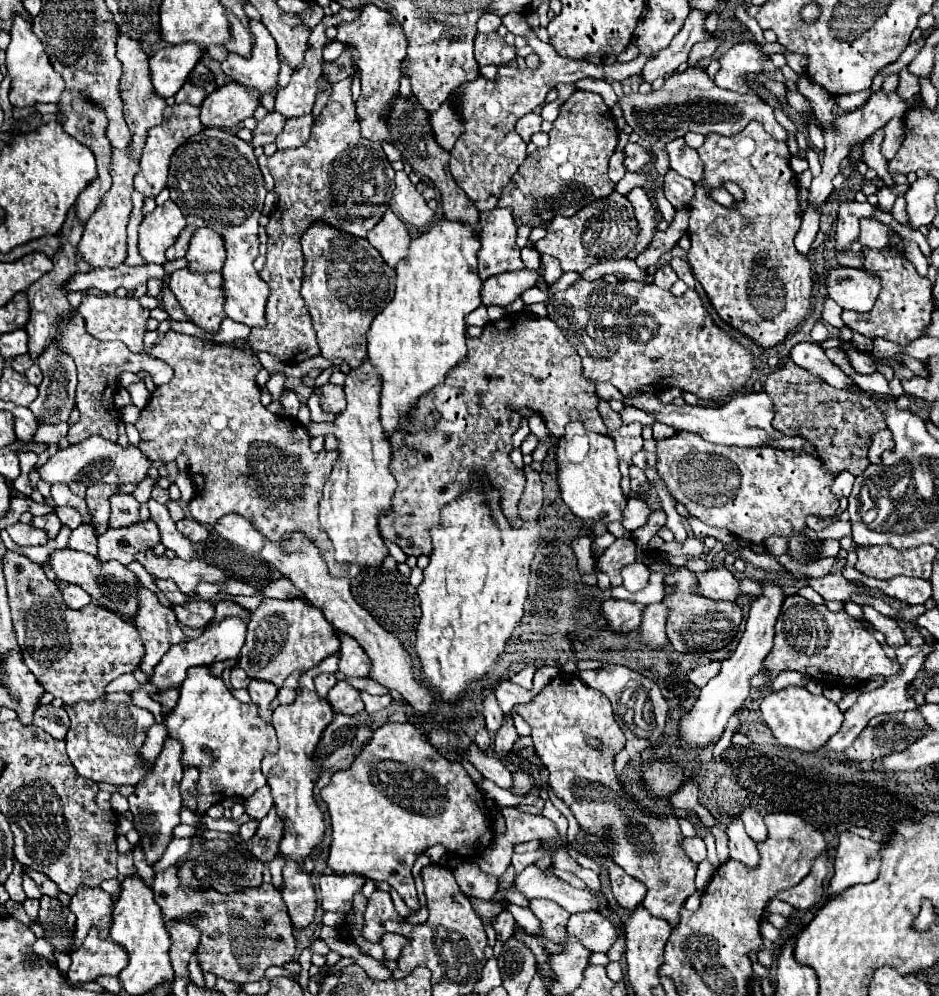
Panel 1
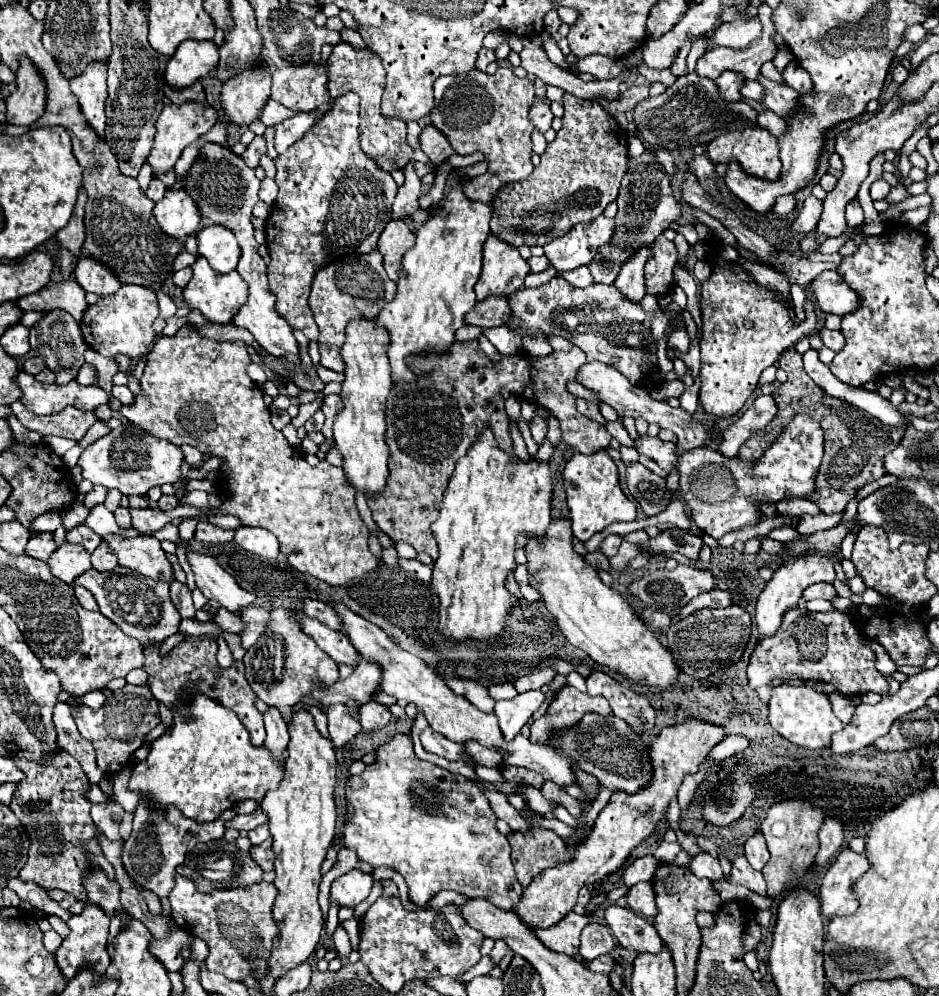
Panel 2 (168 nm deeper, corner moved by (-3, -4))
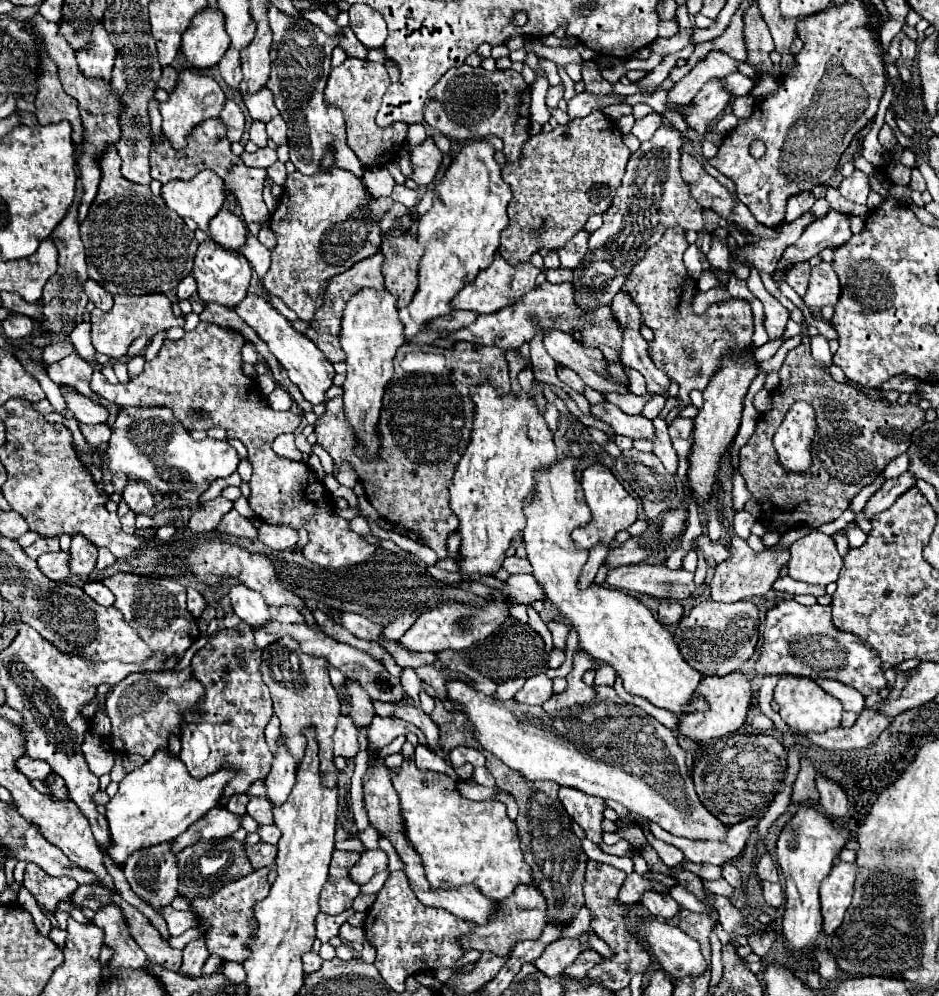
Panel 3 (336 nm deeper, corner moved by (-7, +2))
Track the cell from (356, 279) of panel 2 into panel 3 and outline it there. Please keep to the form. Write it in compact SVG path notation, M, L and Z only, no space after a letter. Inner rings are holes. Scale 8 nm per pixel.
M375 253L373 257L365 259L365 261L359 261L357 265L353 265L353 269L333 277L327 285L327 291L325 291L325 297L323 297L323 305L321 309L315 313L315 319L311 321L309 329L307 329L307 337L325 353L327 361L331 363L339 363L339 361L345 361L345 353L339 345L339 323L341 323L341 313L345 309L345 301L357 293L359 289L363 287L375 287L375 289L385 289L383 285L383 275L381 275L381 263L383 263L383 255L381 253Z

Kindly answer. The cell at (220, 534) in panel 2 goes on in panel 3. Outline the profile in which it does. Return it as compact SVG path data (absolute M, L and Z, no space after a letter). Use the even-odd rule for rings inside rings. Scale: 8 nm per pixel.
M231 509L219 523L217 531L233 535L233 537L247 537L247 539L255 539L257 537L257 529L253 527L253 523L245 517L241 517L235 509Z

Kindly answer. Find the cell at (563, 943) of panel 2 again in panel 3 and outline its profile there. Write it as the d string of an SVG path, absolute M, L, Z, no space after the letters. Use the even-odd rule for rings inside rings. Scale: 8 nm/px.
M557 939L547 945L543 955L537 961L533 961L533 965L547 977L555 977L563 973L563 969L569 967L581 951L583 949L577 939Z

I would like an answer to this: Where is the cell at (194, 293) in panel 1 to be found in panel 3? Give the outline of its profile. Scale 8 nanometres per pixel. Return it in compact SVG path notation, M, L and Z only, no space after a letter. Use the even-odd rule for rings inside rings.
M205 241L197 249L191 275L195 277L197 293L205 303L219 303L225 307L235 307L237 303L241 303L247 297L247 289L249 289L249 281L251 281L251 265L241 253L227 251L221 245L217 245L215 241Z

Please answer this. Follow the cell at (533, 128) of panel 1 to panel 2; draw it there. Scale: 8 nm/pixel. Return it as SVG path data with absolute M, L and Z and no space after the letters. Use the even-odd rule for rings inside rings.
M535 99L531 111L529 111L529 121L535 129L539 129L541 133L547 133L551 129L551 119L553 119L553 113L549 109L549 103L551 101L543 101L543 99Z

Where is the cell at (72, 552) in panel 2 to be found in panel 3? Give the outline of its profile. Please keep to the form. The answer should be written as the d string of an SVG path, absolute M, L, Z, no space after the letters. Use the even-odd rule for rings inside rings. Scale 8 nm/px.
M57 551L57 553L45 553L37 559L37 565L45 577L51 581L63 581L69 577L69 553Z

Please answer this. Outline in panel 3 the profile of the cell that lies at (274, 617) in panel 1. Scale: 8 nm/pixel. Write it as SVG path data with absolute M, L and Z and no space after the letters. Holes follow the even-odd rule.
M283 637L281 641L269 645L263 649L263 661L261 661L261 675L265 685L271 691L273 699L273 711L281 721L281 735L287 751L297 761L297 765L303 761L305 751L305 735L303 731L307 727L313 727L317 733L319 743L319 759L321 759L321 785L327 789L337 787L339 783L339 771L333 761L333 733L337 727L337 717L341 715L341 703L335 687L329 681L327 675L327 661L321 661L321 657L309 657L301 653L297 641L291 637ZM291 653L299 657L299 671L291 673Z

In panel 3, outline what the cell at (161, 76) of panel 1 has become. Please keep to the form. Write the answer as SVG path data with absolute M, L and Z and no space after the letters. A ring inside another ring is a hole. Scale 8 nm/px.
M205 7L199 11L183 33L181 51L185 59L197 69L215 67L227 47L229 35L225 31L225 17L219 7Z

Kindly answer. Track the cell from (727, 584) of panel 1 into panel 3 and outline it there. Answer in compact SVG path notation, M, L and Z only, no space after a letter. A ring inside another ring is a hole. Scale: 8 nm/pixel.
M629 565L607 573L607 585L621 591L647 593L663 601L681 601L695 591L693 573L669 571L665 565Z

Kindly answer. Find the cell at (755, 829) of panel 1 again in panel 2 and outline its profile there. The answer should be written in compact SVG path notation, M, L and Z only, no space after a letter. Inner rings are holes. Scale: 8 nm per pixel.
M755 831L755 835L751 835L747 839L743 849L745 849L745 855L747 855L749 863L755 869L763 869L765 863L769 861L769 849L767 849L767 843L765 843L765 837L761 835L761 831Z

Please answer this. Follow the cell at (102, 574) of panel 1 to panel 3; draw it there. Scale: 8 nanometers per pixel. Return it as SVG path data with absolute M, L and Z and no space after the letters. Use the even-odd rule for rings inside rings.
M115 573L113 577L103 581L115 595L115 607L125 615L129 625L135 625L141 639L151 647L153 655L163 661L177 657L177 663L185 655L185 651L197 641L201 635L197 627L197 619L187 611L185 603L185 587L173 579L161 577L139 577L133 573Z

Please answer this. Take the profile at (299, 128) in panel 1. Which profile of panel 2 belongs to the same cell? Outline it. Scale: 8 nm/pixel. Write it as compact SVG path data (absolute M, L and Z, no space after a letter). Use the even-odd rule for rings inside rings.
M303 111L295 113L291 119L285 119L285 123L275 125L275 149L277 153L285 153L295 141L303 139L305 133L315 125L317 111Z

